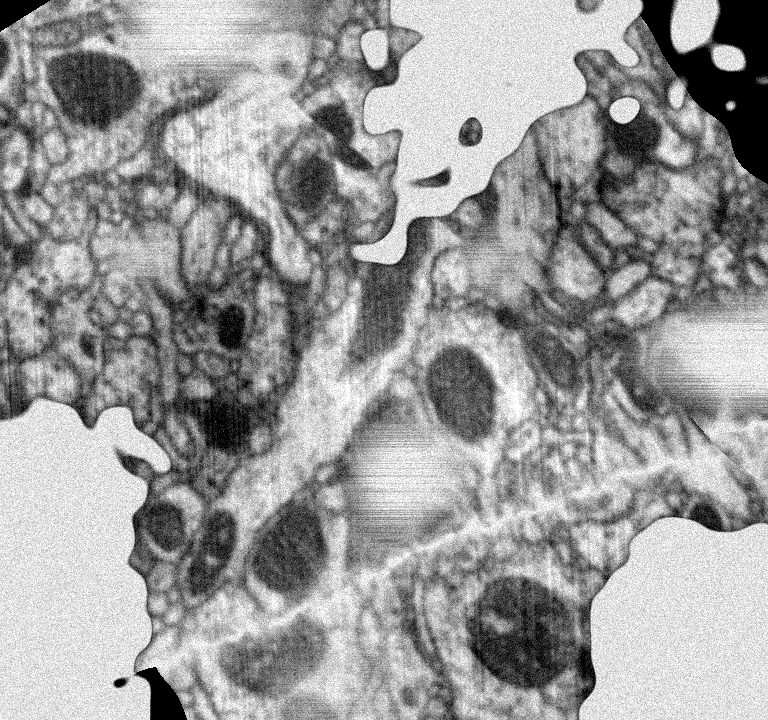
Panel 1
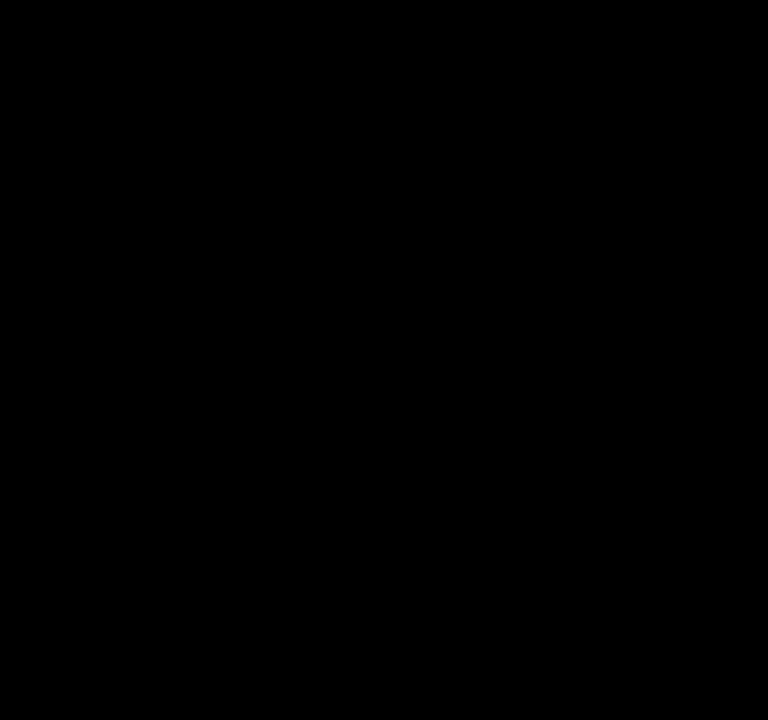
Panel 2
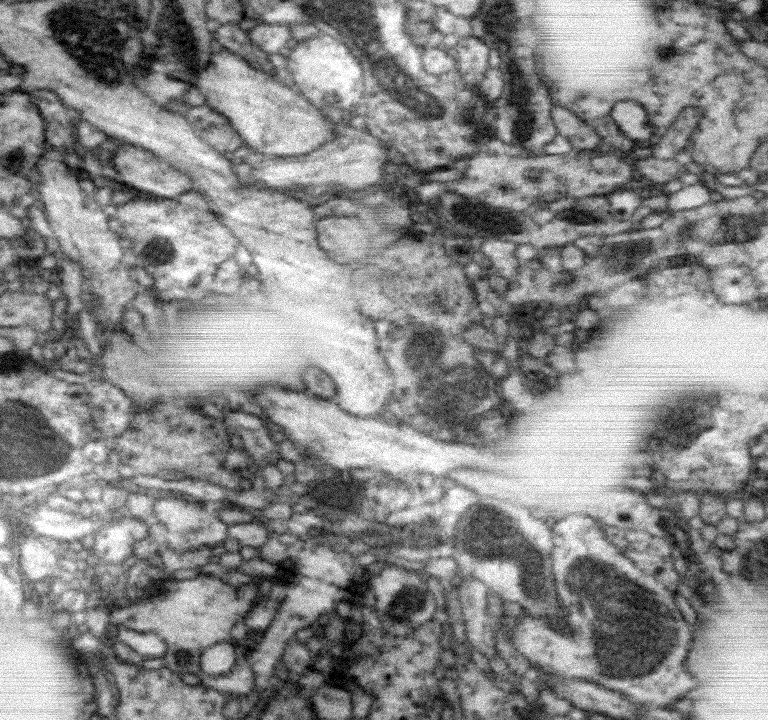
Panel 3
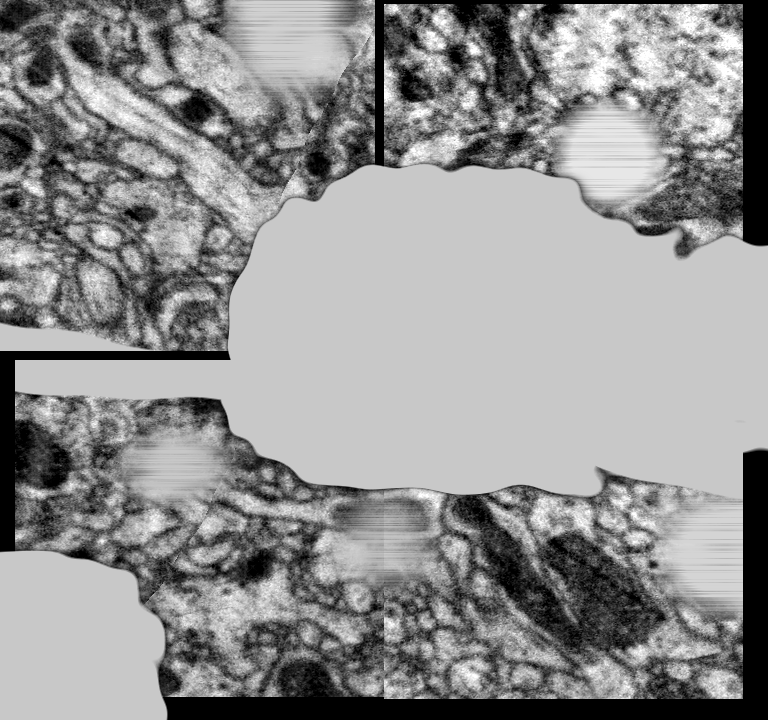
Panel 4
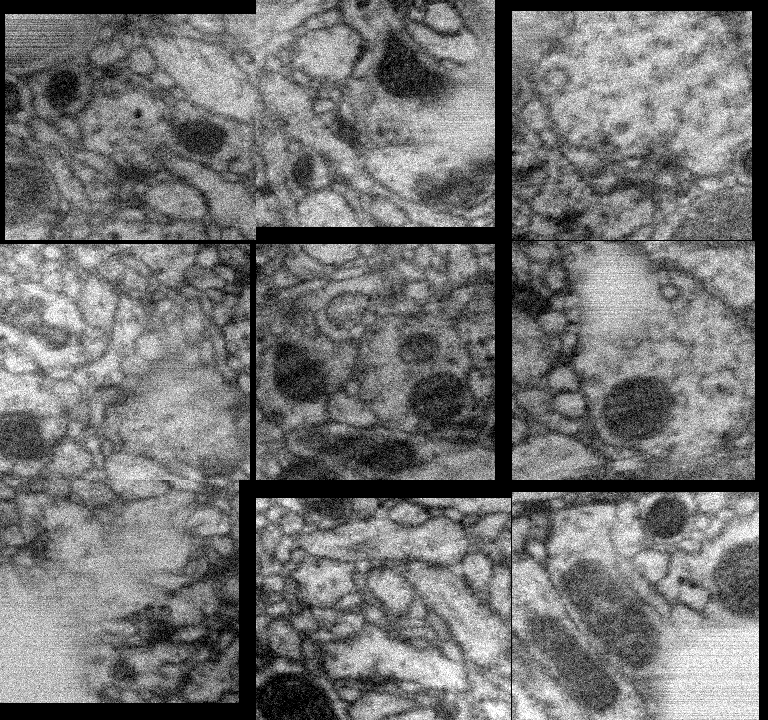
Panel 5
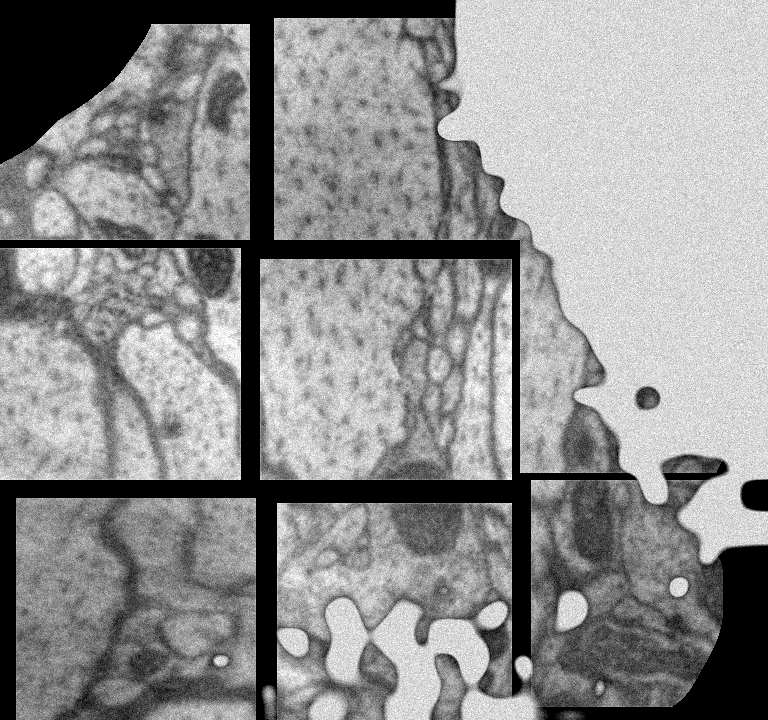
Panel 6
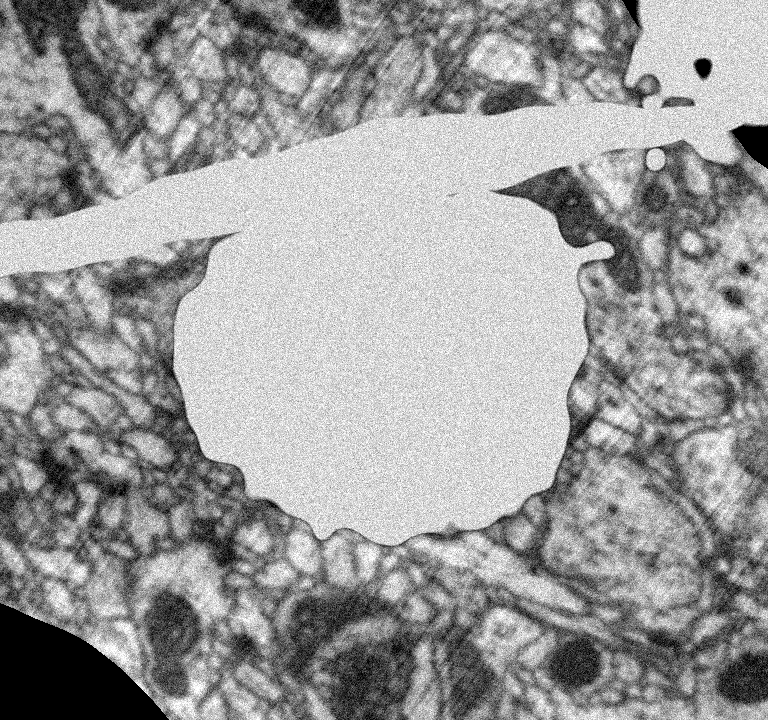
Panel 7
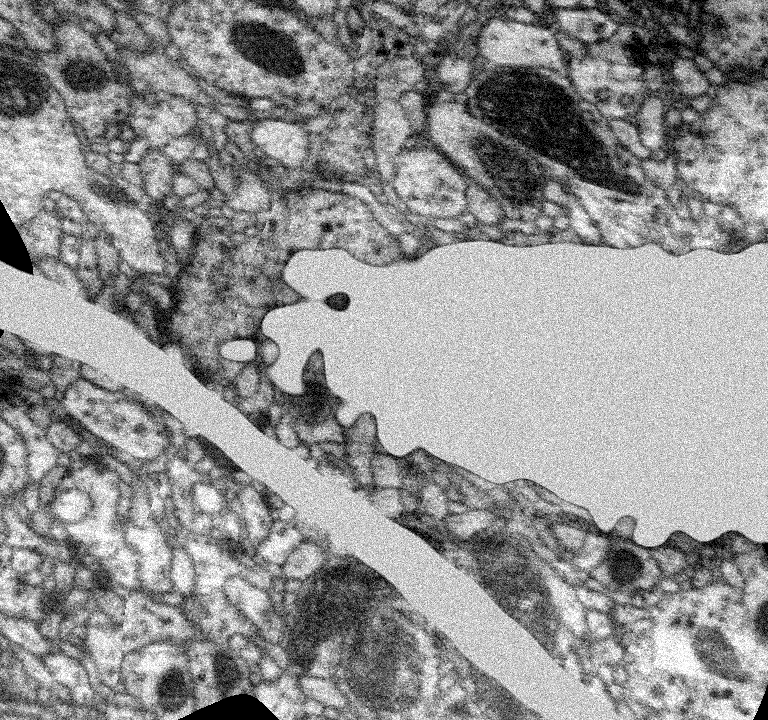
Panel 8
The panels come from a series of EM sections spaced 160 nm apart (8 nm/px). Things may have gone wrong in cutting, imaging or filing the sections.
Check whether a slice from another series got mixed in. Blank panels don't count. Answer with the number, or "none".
6

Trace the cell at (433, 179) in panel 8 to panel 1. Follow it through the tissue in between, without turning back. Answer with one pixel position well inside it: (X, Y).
(452, 279)

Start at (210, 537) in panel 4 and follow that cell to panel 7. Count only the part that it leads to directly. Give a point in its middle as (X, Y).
(154, 448)

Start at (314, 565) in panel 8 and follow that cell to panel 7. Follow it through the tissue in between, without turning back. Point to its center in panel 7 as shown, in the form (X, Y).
(283, 574)

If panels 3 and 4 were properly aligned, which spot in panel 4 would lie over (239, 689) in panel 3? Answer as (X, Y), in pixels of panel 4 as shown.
(256, 681)

